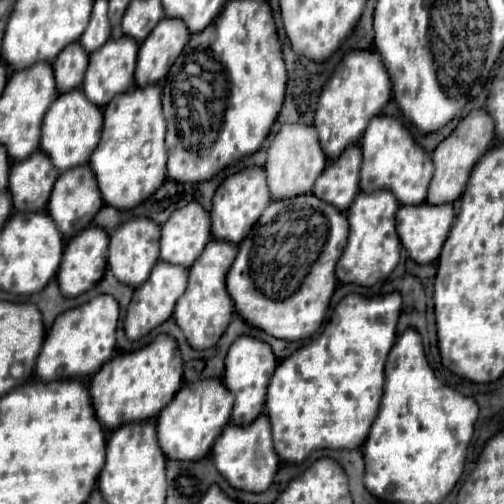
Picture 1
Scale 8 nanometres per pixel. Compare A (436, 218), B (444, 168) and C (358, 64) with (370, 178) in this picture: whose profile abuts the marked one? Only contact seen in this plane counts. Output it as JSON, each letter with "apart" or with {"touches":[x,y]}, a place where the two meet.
{"A":{"touches":[412,204]},"B":{"touches":[432,174]},"C":{"touches":[367,125]}}

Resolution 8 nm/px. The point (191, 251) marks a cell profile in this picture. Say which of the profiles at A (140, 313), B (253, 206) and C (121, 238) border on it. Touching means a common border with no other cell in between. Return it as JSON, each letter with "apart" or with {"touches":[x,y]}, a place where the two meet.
{"A":{"touches":[173,264]},"B":{"touches":[209,225]},"C":{"touches":[159,241]}}

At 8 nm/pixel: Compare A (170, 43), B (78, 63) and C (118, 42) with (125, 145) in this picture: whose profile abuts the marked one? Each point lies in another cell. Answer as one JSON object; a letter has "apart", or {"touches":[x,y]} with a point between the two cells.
{"A":{"touches":[148,85]},"B":"apart","C":{"touches":[119,93]}}

